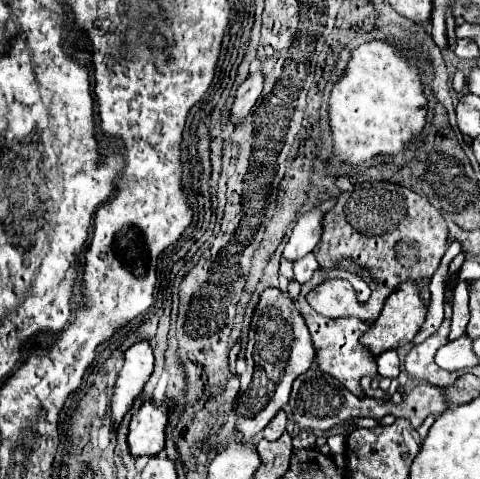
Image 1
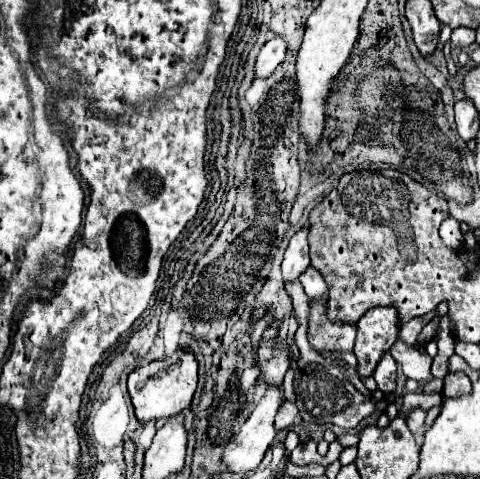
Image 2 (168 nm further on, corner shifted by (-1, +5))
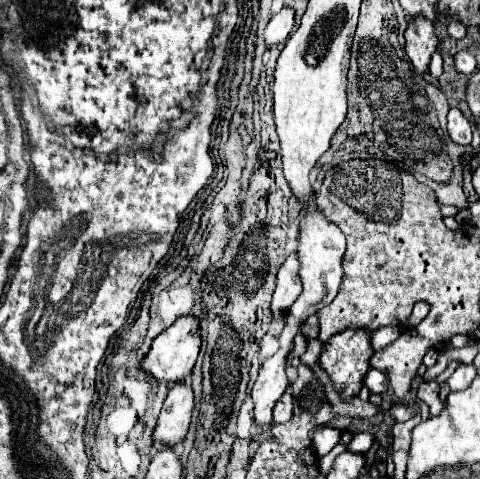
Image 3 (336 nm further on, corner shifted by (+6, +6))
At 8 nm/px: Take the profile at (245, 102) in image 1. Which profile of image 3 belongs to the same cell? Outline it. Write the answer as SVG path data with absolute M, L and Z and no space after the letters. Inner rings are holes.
M291 6L281 8L271 18L271 22L267 24L267 30L265 30L265 42L267 42L267 46L275 46L275 44L287 40L293 24L295 24L295 10Z

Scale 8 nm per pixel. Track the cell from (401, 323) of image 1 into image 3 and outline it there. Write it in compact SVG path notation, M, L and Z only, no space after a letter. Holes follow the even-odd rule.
M345 330L327 342L319 356L319 366L329 374L329 378L335 384L335 390L343 400L357 396L359 390L363 388L363 378L365 372L369 370L369 358L373 356L369 336L371 334L365 330Z

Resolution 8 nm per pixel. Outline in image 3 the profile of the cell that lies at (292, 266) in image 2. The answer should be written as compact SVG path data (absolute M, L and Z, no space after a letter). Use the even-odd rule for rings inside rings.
M295 254L287 256L287 260L281 264L277 274L277 288L271 298L271 314L273 320L283 320L285 312L291 308L291 304L301 294L301 280L299 280L299 260Z

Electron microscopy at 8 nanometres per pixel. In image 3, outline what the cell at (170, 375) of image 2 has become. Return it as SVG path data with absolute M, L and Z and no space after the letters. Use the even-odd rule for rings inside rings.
M193 314L181 316L177 318L165 332L161 332L153 344L149 354L145 356L145 360L141 362L143 370L149 370L157 380L173 380L173 382L183 382L193 366L195 360L199 356L199 348L201 348L201 332L199 332L199 318Z

